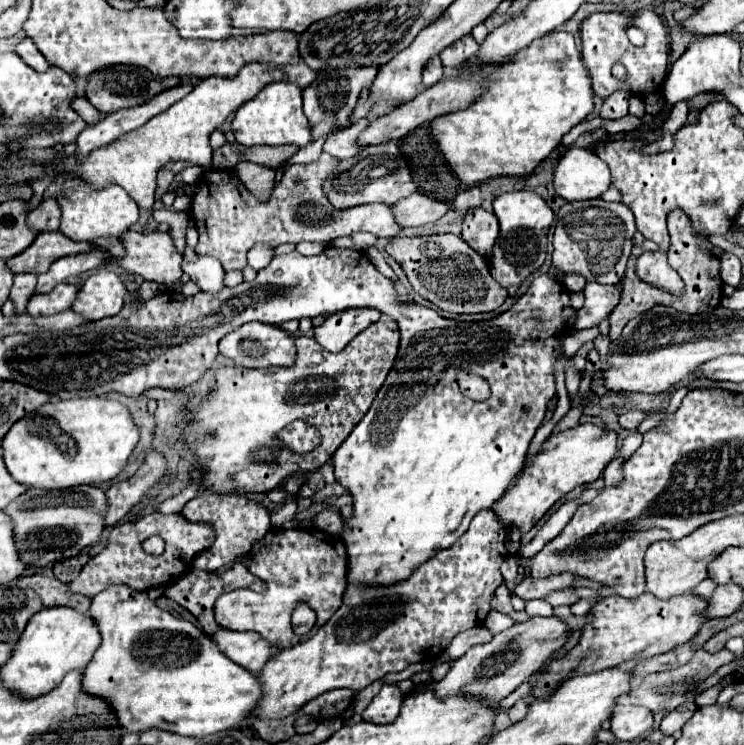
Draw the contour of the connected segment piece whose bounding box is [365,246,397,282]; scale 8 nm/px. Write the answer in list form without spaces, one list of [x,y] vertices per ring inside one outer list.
[[[371,246],[371,248],[367,248],[367,258],[381,270],[381,274],[385,274],[385,276],[389,276],[389,278],[395,278],[395,282],[397,282],[397,276],[393,274],[393,270],[391,270],[391,266],[385,262],[385,258],[383,258],[383,254],[375,248],[375,246]]]

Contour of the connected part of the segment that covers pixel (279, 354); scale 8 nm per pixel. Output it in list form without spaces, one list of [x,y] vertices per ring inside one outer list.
[[[247,322],[233,330],[219,342],[219,352],[241,368],[267,368],[267,366],[291,366],[295,360],[295,336],[283,332],[277,326],[261,322]]]

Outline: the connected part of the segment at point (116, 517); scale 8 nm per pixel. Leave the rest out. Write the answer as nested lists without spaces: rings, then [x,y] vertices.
[[[149,450],[145,454],[141,468],[135,472],[135,476],[123,482],[115,482],[107,490],[107,500],[109,500],[109,510],[105,514],[107,526],[119,524],[131,512],[131,508],[137,506],[141,498],[157,482],[161,482],[161,478],[165,476],[165,470],[167,470],[167,458],[157,450]]]

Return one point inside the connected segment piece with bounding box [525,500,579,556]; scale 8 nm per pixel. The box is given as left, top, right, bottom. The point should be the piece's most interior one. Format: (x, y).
(557, 520)

